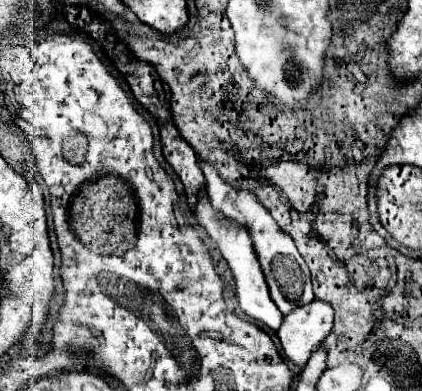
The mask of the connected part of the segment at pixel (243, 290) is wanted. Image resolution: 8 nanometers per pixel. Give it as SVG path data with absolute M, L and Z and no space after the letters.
M201 194L201 202L197 204L197 220L199 224L205 228L205 232L209 234L209 238L217 244L219 252L223 254L223 258L227 260L233 278L235 278L235 292L237 292L237 302L239 308L253 318L255 322L267 326L269 330L277 332L283 320L283 314L279 312L279 308L275 306L275 302L269 298L269 290L267 284L263 280L263 272L259 268L259 260L255 260L255 252L251 248L251 238L247 236L247 230L241 228L241 224L231 224L231 220L227 220L225 216L219 216L219 212L215 212L209 204L207 204L207 194Z

